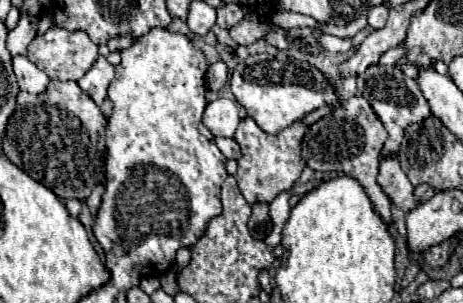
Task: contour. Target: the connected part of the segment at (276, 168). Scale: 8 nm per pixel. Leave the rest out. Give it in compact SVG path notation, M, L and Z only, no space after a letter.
M250 116L240 120L234 140L240 144L242 154L238 158L238 172L236 172L236 182L242 192L242 196L254 204L254 202L272 202L280 192L290 190L292 184L300 178L302 168L306 166L300 158L300 148L302 148L302 138L306 134L306 126L300 122L294 122L292 126L284 128L280 134L266 134Z

